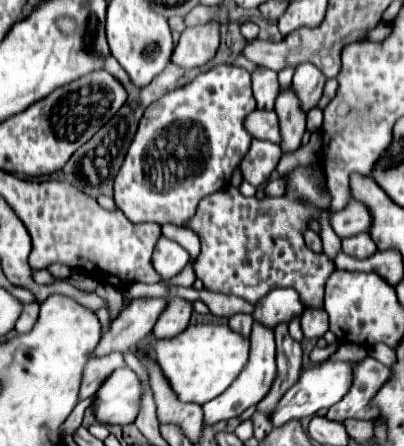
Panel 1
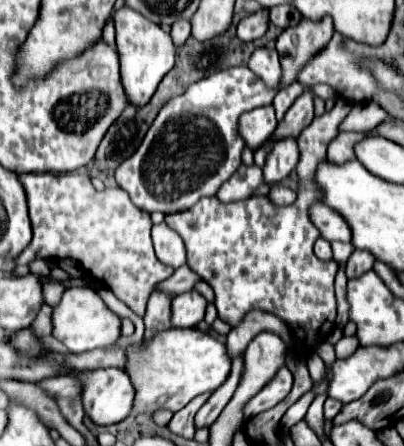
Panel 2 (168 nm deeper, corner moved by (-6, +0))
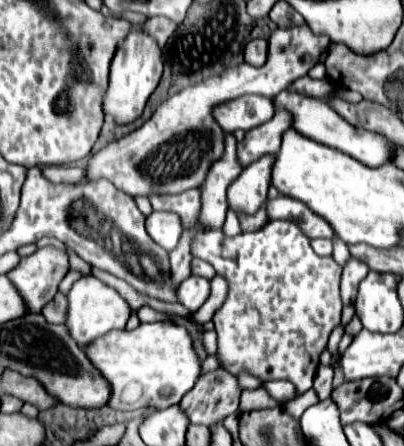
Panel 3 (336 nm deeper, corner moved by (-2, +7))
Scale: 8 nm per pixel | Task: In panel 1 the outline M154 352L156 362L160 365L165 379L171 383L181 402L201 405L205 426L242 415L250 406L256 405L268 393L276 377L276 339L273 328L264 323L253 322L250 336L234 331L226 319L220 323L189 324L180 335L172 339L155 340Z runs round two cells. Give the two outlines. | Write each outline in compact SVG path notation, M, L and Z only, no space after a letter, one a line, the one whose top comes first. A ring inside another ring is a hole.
M226 319L220 323L189 324L180 335L172 339L155 340L156 362L160 365L165 379L171 383L181 402L204 405L222 395L237 379L248 363L251 342L249 336L234 331Z
M253 322L250 333L250 356L246 367L237 375L237 379L228 387L222 395L212 399L209 403L201 405L204 414L205 426L211 426L219 421L227 421L230 418L242 415L250 406L256 405L268 393L272 382L276 377L276 339L273 328L264 323Z

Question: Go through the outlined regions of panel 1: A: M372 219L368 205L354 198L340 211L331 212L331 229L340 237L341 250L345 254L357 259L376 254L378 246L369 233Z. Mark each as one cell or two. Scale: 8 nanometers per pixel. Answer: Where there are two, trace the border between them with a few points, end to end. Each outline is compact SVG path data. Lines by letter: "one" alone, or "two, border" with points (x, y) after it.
A: two, border (368, 231), (364, 230), (352, 236), (344, 237), (341, 240)

